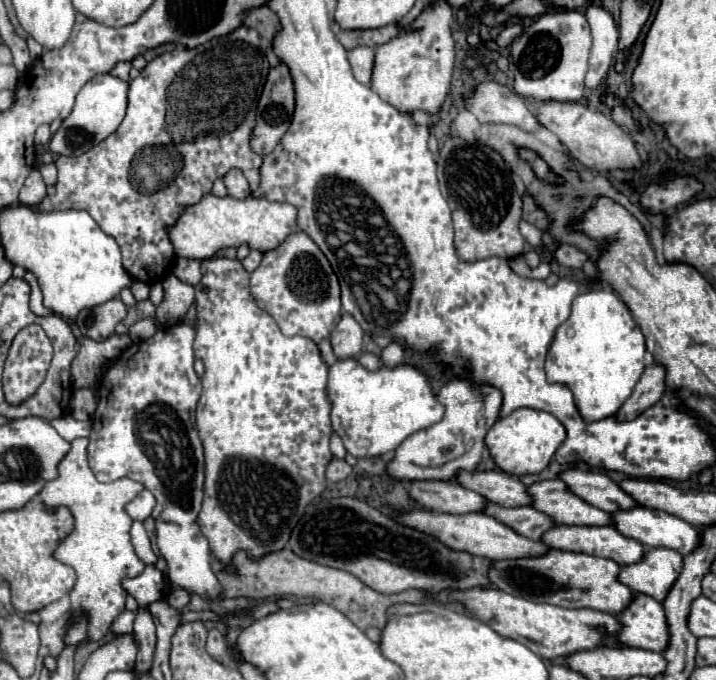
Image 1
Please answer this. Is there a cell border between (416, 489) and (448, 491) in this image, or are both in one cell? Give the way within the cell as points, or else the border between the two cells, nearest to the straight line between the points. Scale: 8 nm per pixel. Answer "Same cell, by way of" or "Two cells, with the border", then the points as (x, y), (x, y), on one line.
Same cell, by way of (435, 487)

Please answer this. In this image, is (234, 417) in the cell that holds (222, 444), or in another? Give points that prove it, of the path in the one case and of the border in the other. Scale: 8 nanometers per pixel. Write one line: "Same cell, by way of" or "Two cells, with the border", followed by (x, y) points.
Same cell, by way of (233, 432)

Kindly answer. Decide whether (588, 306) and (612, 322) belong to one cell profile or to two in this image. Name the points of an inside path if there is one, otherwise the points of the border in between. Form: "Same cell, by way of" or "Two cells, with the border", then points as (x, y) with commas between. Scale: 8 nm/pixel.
Same cell, by way of (598, 306)

